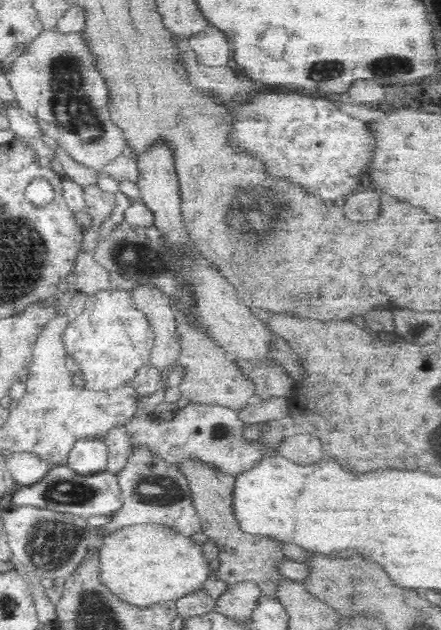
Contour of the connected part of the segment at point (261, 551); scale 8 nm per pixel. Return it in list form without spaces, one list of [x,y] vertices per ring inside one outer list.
[[[199,461],[182,463],[179,469],[188,478],[192,501],[201,519],[200,531],[205,533],[219,548],[216,561],[218,579],[229,586],[240,583],[240,581],[254,581],[261,588],[261,594],[276,599],[278,587],[281,587],[286,579],[280,572],[280,561],[287,559],[282,551],[284,545],[279,539],[249,534],[242,530],[234,513],[236,478],[211,469]]]

